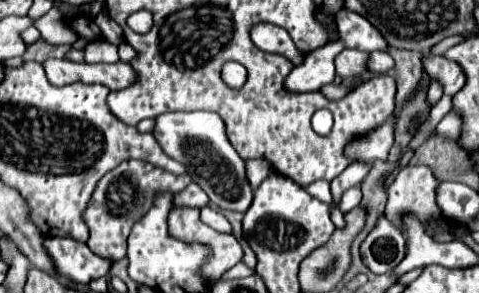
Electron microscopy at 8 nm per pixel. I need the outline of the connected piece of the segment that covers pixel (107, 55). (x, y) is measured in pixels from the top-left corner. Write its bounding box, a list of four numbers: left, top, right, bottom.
[85,39,117,63]

